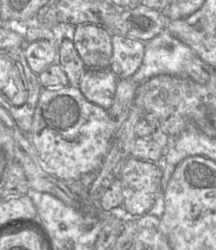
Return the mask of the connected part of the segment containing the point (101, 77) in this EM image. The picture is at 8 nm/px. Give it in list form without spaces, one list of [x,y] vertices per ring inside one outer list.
[[[108,69],[86,70],[78,88],[90,102],[109,110],[113,104],[119,78]]]

